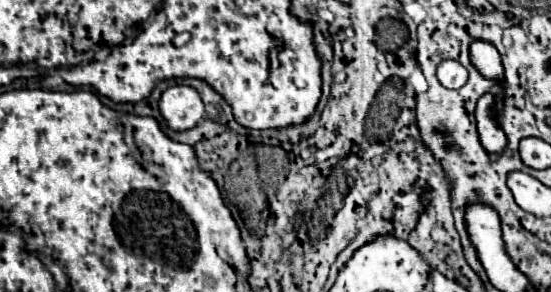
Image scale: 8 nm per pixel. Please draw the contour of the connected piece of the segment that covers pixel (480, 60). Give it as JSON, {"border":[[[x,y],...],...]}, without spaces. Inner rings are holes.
{"border":[[[477,39],[477,41],[473,41],[471,47],[469,47],[469,55],[471,55],[471,63],[475,65],[475,69],[477,69],[485,79],[495,81],[497,91],[493,93],[493,97],[495,97],[497,109],[499,109],[499,113],[501,113],[501,107],[503,107],[503,101],[505,101],[505,89],[503,89],[505,77],[503,77],[503,63],[501,63],[499,51],[493,47],[493,43],[483,41],[483,39]]]}

